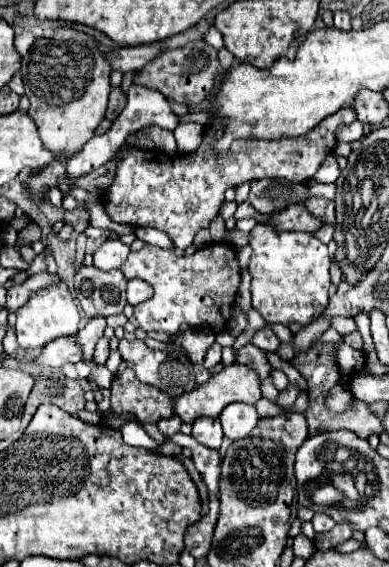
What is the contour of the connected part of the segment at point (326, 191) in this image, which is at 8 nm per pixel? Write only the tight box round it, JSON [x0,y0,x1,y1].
[308,182,336,200]

